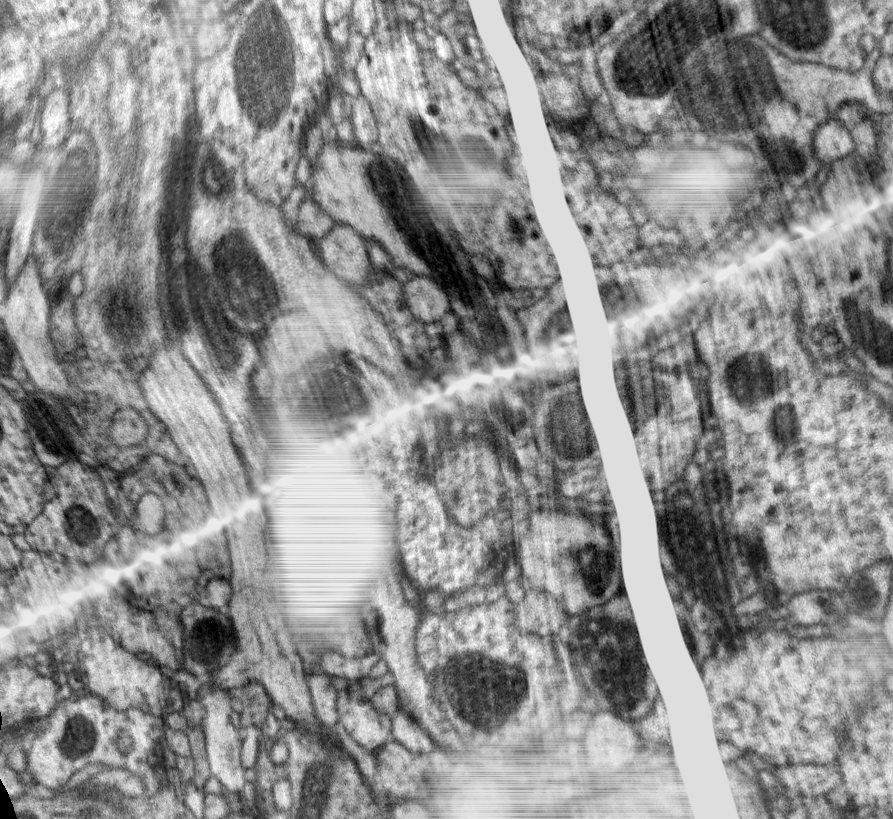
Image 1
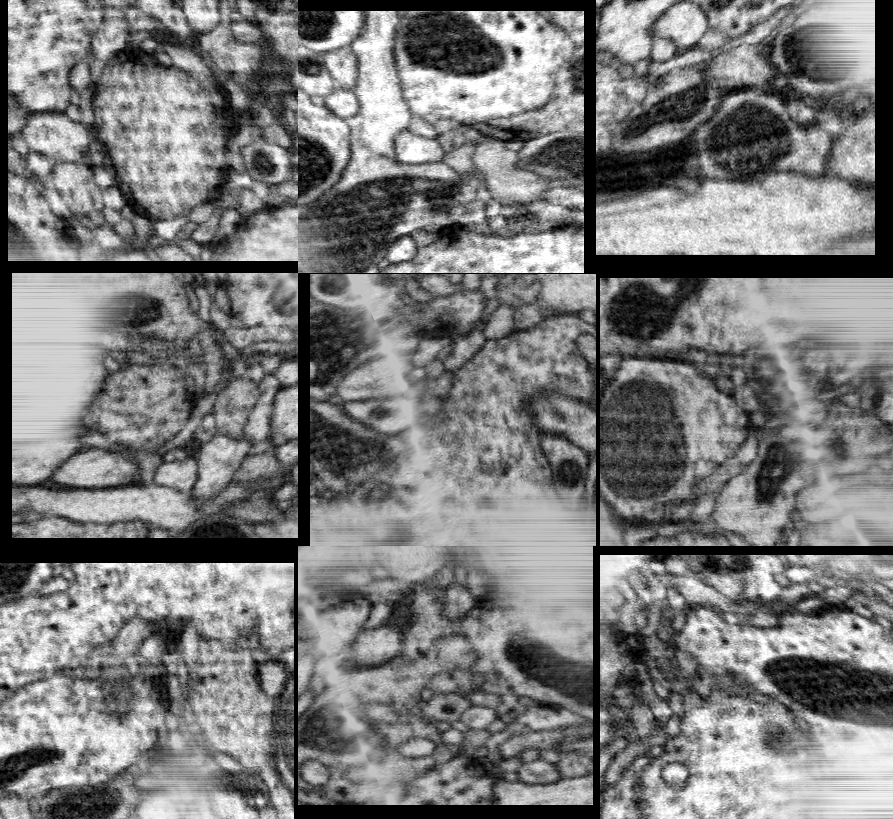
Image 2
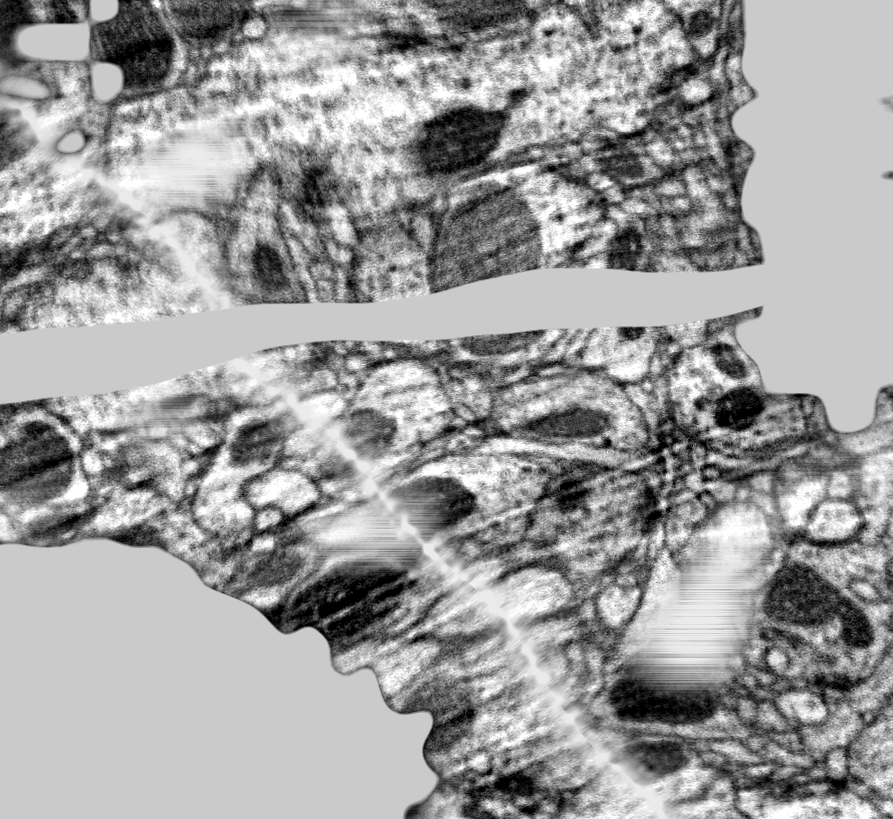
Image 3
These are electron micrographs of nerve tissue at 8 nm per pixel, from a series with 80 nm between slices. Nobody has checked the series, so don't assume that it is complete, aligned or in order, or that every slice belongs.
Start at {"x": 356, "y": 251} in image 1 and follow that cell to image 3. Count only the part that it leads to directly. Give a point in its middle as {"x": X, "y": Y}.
{"x": 286, "y": 489}

